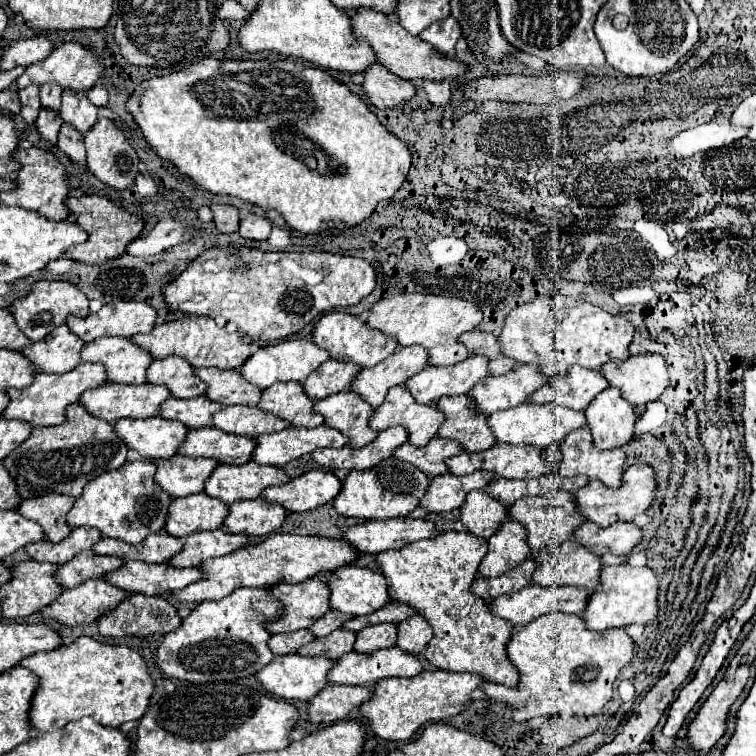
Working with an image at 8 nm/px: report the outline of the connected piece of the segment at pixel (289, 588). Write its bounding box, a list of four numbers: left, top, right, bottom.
[264,578,328,634]

